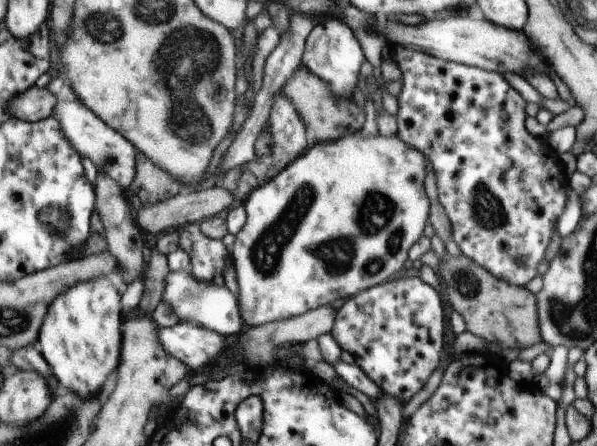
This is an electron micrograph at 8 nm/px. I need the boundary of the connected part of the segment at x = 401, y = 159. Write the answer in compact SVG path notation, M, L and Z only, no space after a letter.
M360 132L352 133L340 140L332 140L328 143L316 143L308 152L300 158L293 160L284 171L260 183L257 189L252 191L243 205L246 209L246 222L242 230L235 236L232 246L231 260L234 264L236 282L238 282L238 300L242 300L242 316L245 317L248 327L257 327L270 324L274 321L289 319L308 312L309 310L330 305L340 298L349 298L361 295L369 288L384 284L390 280L390 276L398 274L402 270L408 250L416 240L422 236L426 220L428 220L428 196L424 192L424 182L427 171L426 156L413 145L406 144L397 134L394 136L363 137Z

